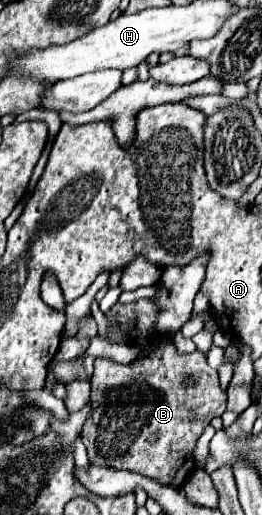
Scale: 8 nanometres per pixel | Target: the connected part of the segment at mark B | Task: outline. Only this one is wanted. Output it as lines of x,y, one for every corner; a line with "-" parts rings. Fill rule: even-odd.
139,299
135,303
127,305
113,305
107,311
107,319
119,327
121,331
127,333
129,343
137,343
141,347
141,355
137,361
129,365
119,365
109,359
95,359
95,371
91,377
91,401
93,401
93,413
89,415
89,421
85,423
85,429
81,433
81,439
87,447
89,461
93,465
103,465
103,467
115,467
115,469
125,469
133,473
141,473
145,477
153,477
155,481
165,481
165,485
181,487
187,481
187,475
191,475
195,467
193,459
193,449
197,445
197,439
201,437
203,429
211,423
213,417
219,417
225,413
227,405
227,393
219,387
219,375
215,369
207,365
207,359
203,353
193,351
191,355
181,355
165,335
157,335
153,331
153,321
155,321
157,305
151,299
-
191,375
195,379
193,385
185,387
183,379
-
195,409
197,421
189,421
189,411
-
155,435
155,443
149,443
149,437

